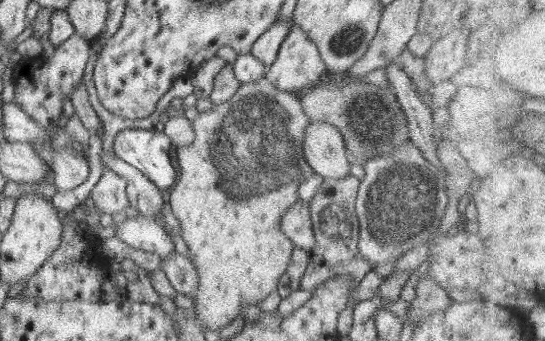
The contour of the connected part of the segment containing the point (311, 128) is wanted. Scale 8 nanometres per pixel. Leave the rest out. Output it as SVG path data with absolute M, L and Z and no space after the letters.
M311 119L302 131L302 153L309 167L324 179L341 179L349 174L345 139L337 126Z

